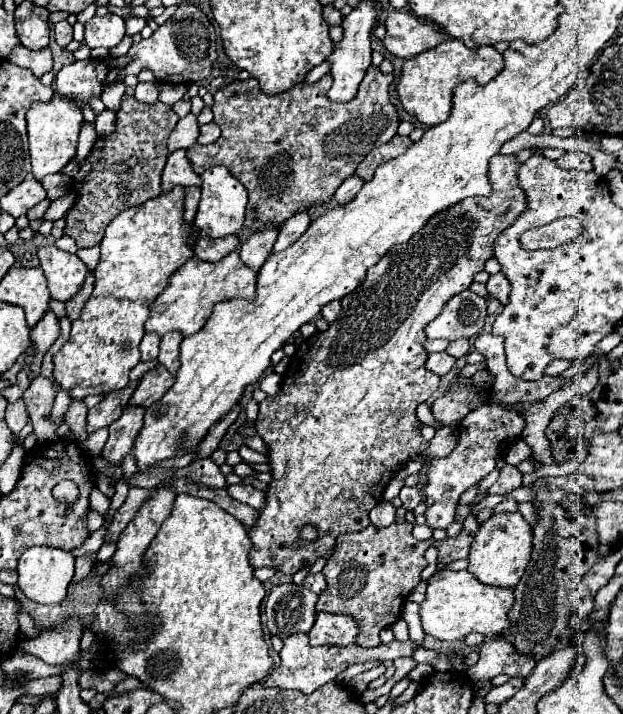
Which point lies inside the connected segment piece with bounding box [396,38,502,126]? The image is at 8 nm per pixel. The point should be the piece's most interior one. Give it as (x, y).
(426, 83)

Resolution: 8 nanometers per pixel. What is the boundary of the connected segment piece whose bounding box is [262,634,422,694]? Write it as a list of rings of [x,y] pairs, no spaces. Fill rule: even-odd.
[[[290,634],[284,638],[284,646],[280,650],[280,666],[274,668],[262,682],[262,686],[278,686],[278,688],[288,688],[288,690],[300,690],[302,694],[312,694],[320,686],[324,686],[330,680],[336,680],[350,664],[358,662],[368,662],[368,660],[396,660],[400,656],[412,656],[416,648],[420,648],[422,642],[390,642],[390,644],[380,644],[378,648],[360,648],[360,646],[310,646],[306,634]]]

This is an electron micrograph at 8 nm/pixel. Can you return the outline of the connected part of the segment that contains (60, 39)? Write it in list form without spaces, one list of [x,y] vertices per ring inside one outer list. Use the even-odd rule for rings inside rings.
[[[66,20],[54,24],[54,40],[56,40],[56,44],[62,46],[62,48],[72,40],[72,26],[70,26]]]

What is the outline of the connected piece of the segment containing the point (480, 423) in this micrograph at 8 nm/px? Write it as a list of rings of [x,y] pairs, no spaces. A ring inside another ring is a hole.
[[[482,332],[476,338],[474,346],[486,358],[488,370],[494,374],[494,384],[490,388],[492,392],[490,392],[488,402],[484,406],[472,410],[460,422],[460,428],[458,428],[460,438],[458,438],[454,452],[446,458],[436,458],[430,464],[428,484],[424,486],[424,496],[434,500],[434,504],[426,510],[426,524],[430,528],[446,528],[450,522],[454,522],[454,510],[458,506],[462,492],[468,490],[470,486],[474,486],[476,482],[480,482],[484,476],[488,476],[494,470],[496,460],[500,458],[500,452],[504,456],[510,442],[516,442],[520,438],[520,434],[524,430],[524,418],[518,414],[518,410],[514,410],[514,406],[524,404],[524,402],[538,402],[540,398],[546,398],[554,390],[558,390],[562,384],[570,382],[570,380],[562,380],[562,378],[554,378],[554,376],[544,376],[536,382],[524,382],[524,380],[514,378],[510,374],[510,370],[506,368],[504,338],[496,336],[492,332]]]

